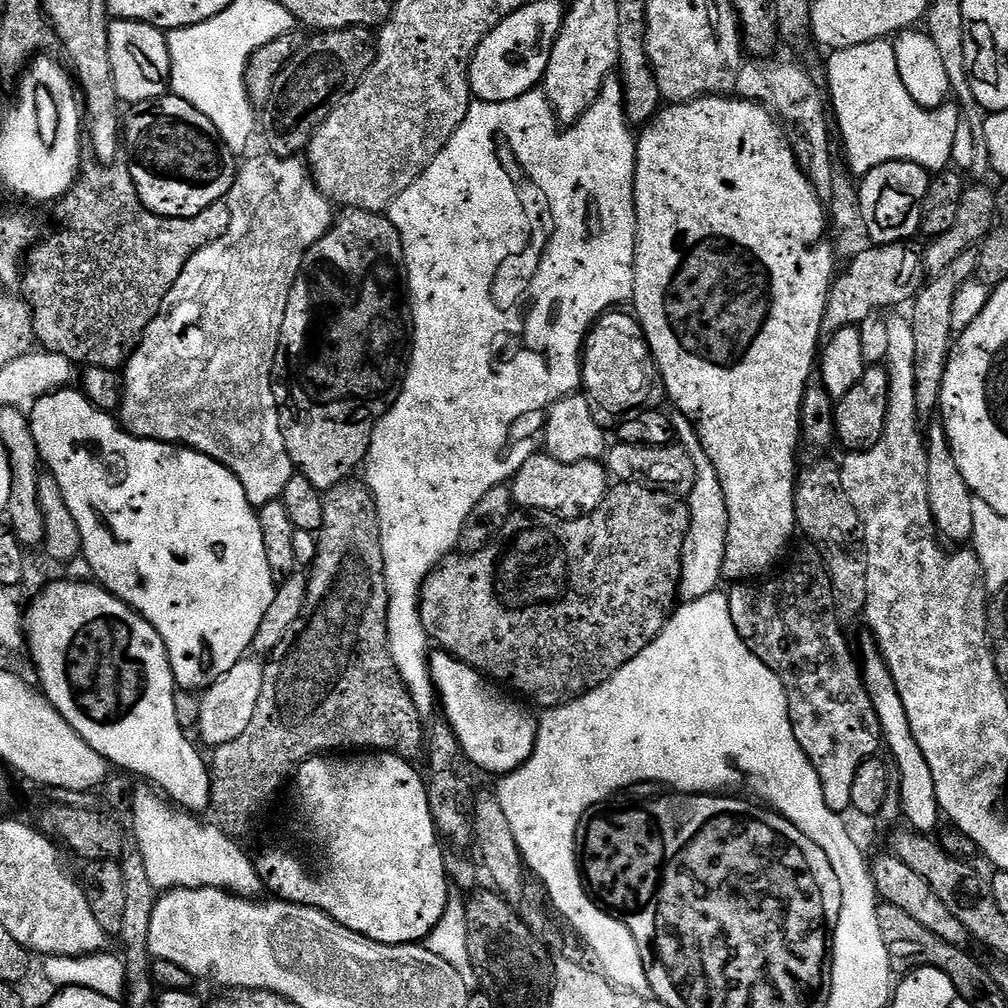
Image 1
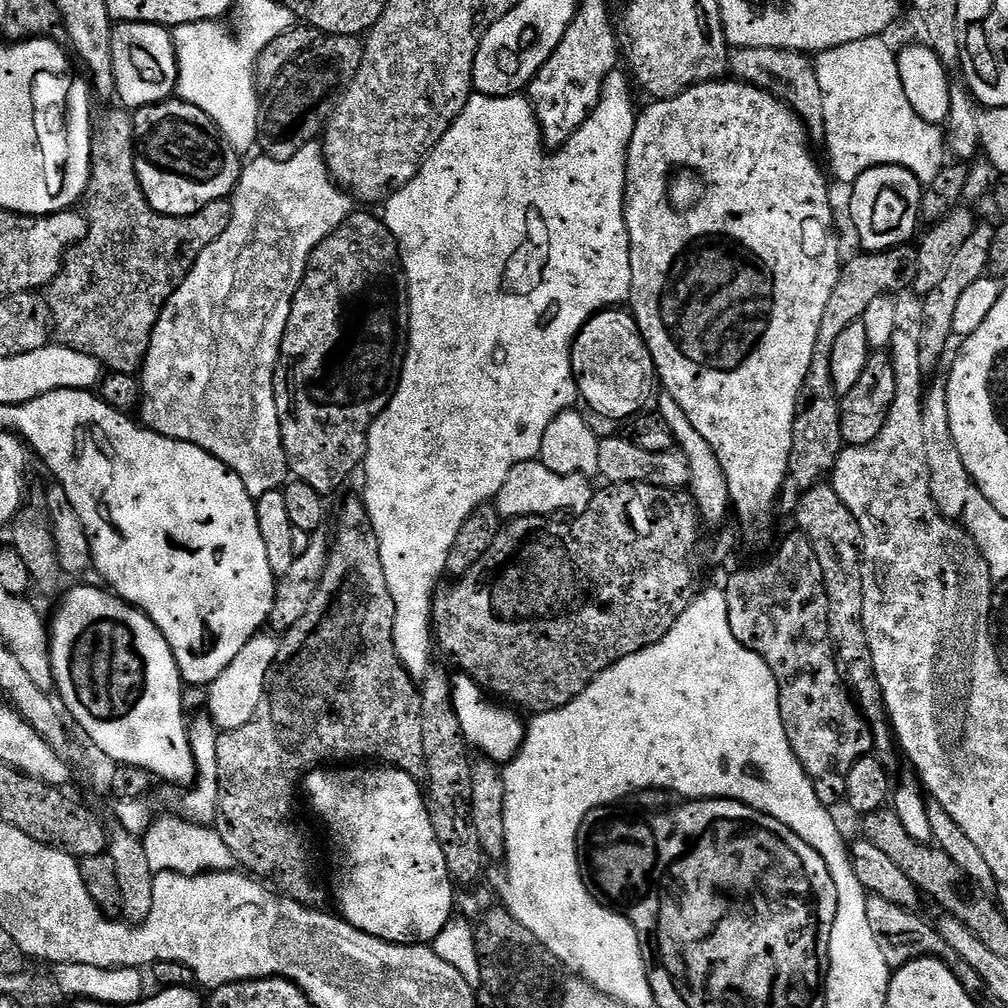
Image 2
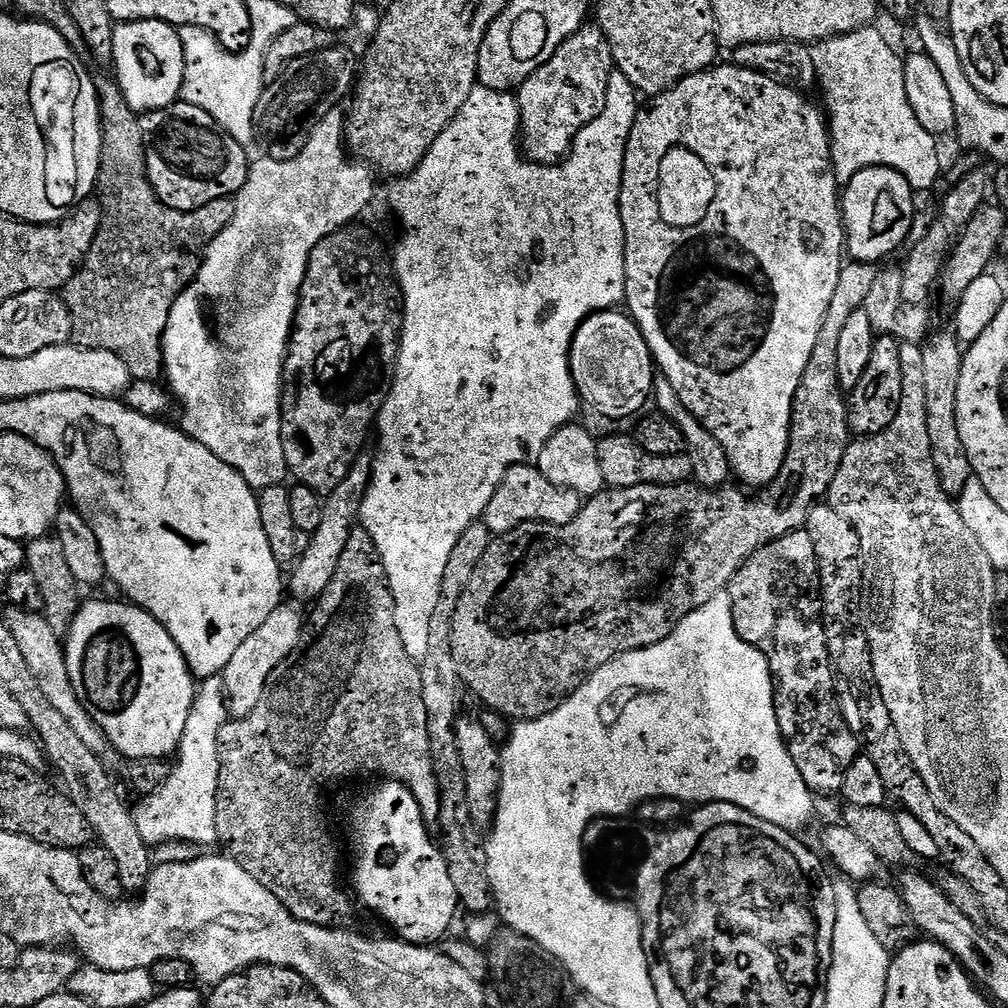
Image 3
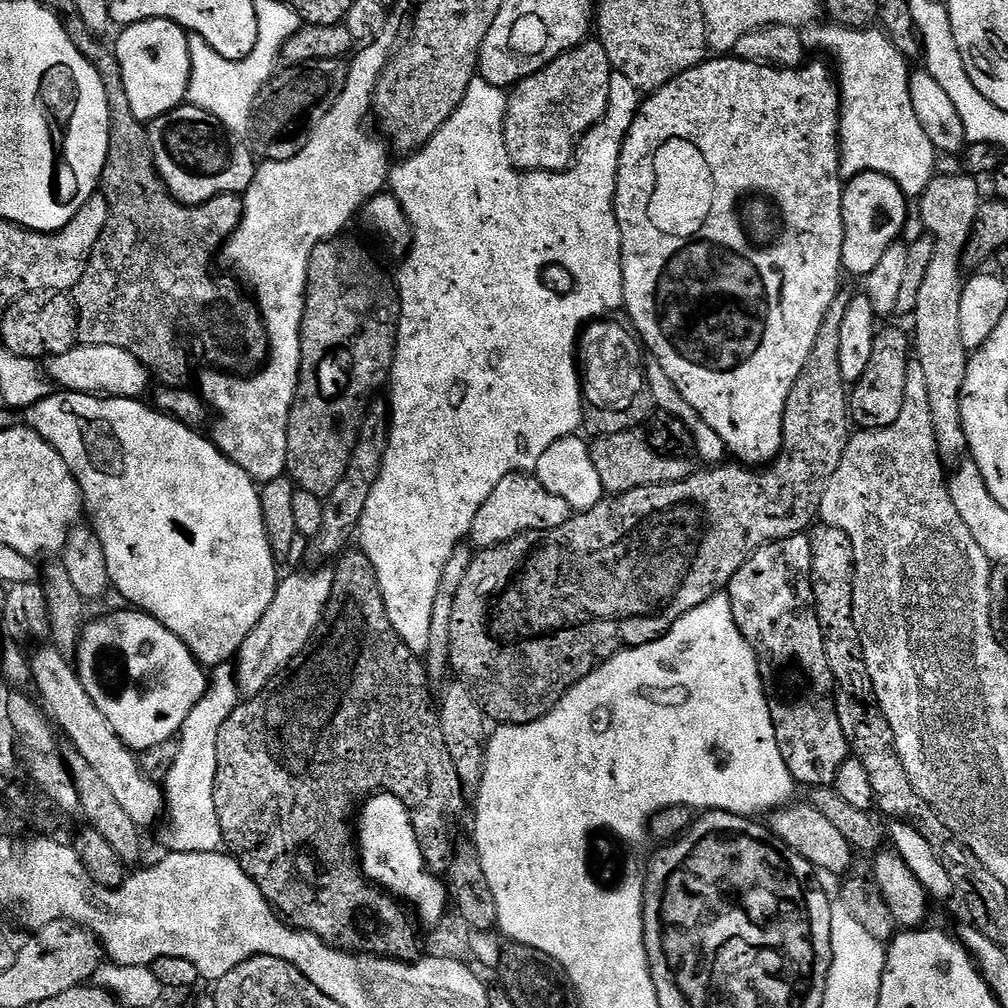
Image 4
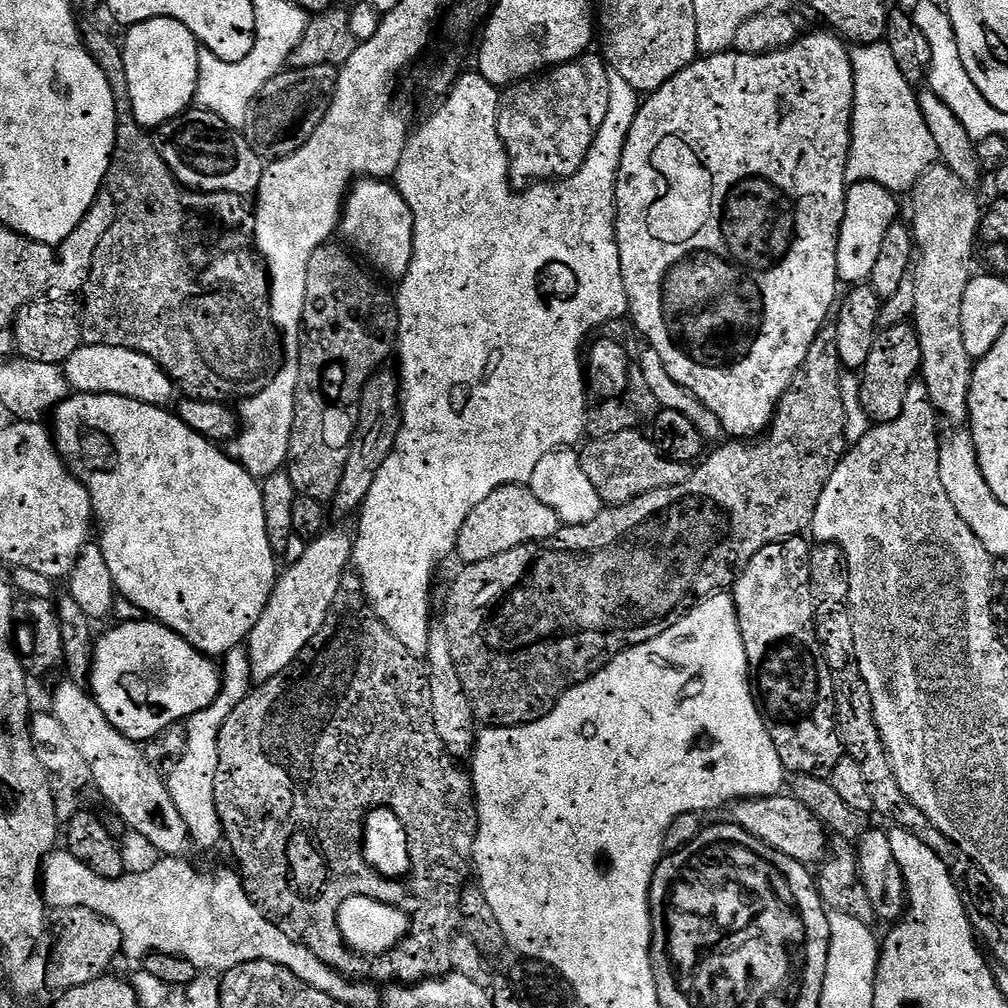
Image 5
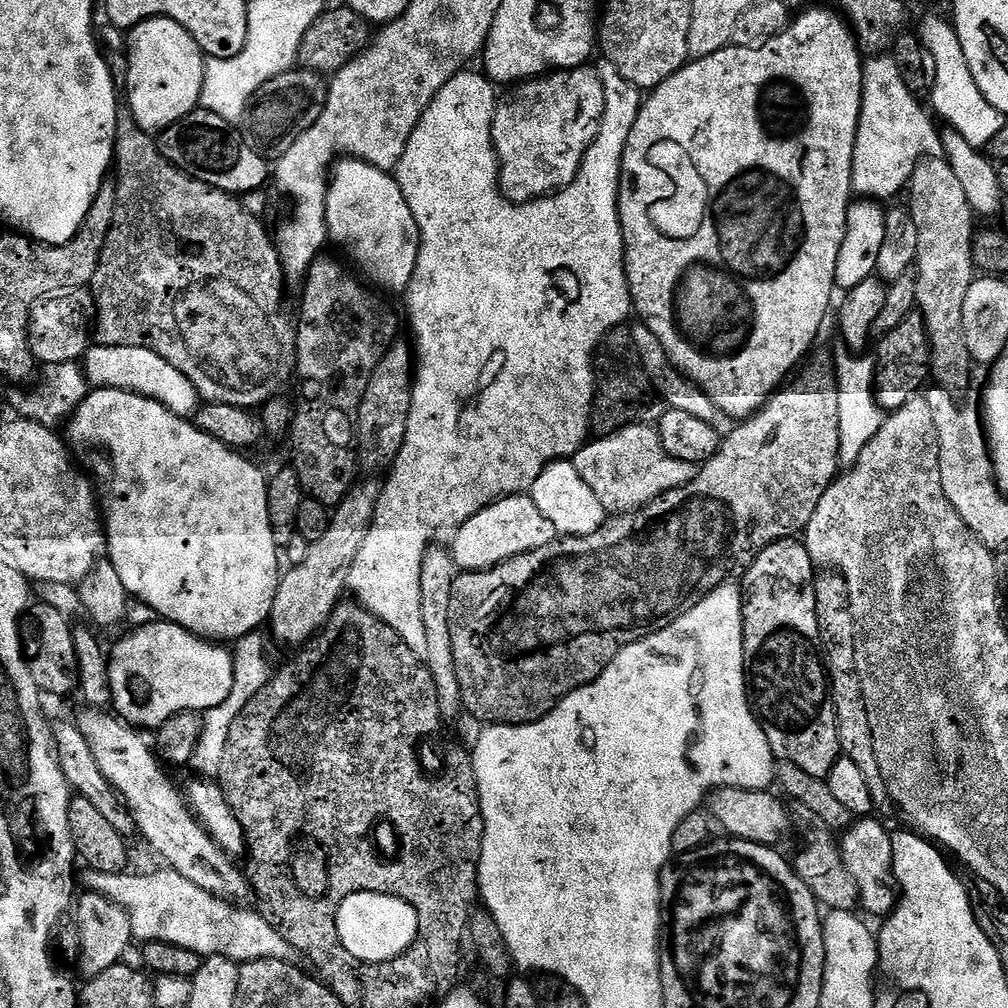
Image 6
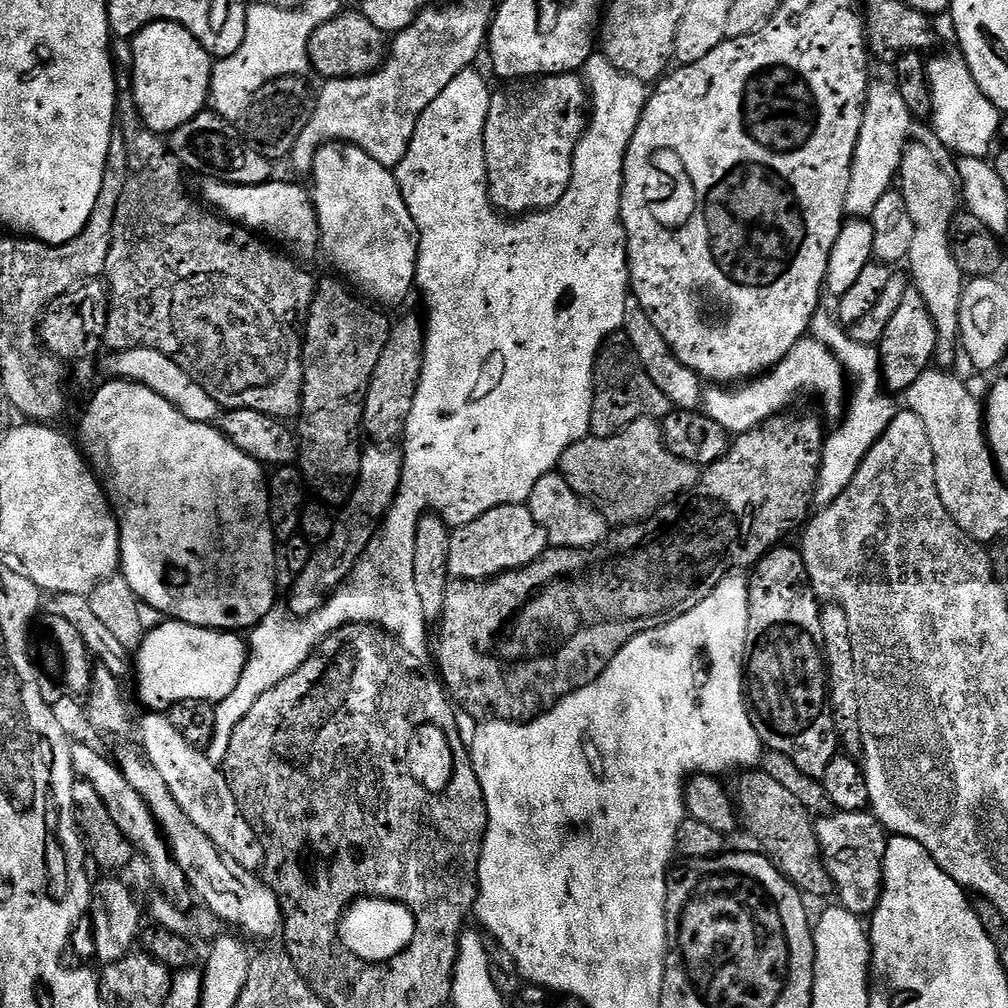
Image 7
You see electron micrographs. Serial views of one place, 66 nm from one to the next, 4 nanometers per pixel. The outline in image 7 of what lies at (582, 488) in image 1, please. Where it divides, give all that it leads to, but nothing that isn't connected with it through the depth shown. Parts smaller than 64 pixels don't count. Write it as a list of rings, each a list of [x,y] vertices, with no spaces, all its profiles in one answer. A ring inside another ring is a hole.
[[[507,504],[486,510],[482,518],[455,529],[450,538],[450,577],[458,580],[490,580],[504,572],[526,567],[548,551],[546,530],[534,518],[527,504]]]

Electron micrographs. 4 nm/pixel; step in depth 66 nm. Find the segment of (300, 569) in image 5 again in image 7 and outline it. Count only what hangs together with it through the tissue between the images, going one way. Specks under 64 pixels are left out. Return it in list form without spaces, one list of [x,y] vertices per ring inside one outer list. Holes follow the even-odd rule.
[[[368,446],[360,457],[360,477],[347,504],[339,509],[336,516],[334,534],[325,544],[319,545],[311,553],[309,564],[295,577],[292,593],[288,596],[286,607],[291,615],[299,618],[318,610],[329,595],[347,581],[356,568],[356,563],[364,557],[364,551],[376,536],[402,482],[404,457],[396,446]]]

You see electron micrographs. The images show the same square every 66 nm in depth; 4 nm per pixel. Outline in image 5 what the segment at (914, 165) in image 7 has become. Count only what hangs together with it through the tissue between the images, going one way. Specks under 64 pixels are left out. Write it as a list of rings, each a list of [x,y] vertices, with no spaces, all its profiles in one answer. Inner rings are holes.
[[[937,162],[927,168],[918,178],[912,188],[912,220],[910,227],[914,233],[914,244],[918,249],[918,263],[914,268],[914,327],[920,335],[922,346],[922,362],[920,363],[920,376],[924,381],[926,390],[930,390],[932,405],[941,417],[944,416],[952,426],[968,424],[968,399],[972,385],[972,370],[974,360],[966,354],[966,343],[962,334],[962,302],[967,284],[974,275],[972,259],[976,256],[978,233],[982,215],[982,204],[976,201],[973,189],[954,170],[950,170],[942,162]]]

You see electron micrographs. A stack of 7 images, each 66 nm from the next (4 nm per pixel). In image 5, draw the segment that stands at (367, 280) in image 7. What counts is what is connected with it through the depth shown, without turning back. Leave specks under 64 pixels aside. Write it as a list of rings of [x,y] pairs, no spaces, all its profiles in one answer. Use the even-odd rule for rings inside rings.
[[[367,178],[355,181],[344,198],[338,228],[341,233],[344,231],[353,253],[362,252],[394,280],[403,279],[413,260],[416,227],[410,206],[406,206],[406,198],[402,198],[402,194],[389,181]]]

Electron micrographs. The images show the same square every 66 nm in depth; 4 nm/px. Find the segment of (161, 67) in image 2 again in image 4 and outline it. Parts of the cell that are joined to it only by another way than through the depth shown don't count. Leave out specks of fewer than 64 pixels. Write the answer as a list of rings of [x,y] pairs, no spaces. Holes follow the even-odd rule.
[[[143,20],[137,24],[127,25],[121,32],[124,33],[117,38],[116,44],[114,43],[114,51],[118,62],[122,66],[122,82],[126,82],[126,94],[130,98],[130,110],[134,110],[134,118],[151,122],[157,120],[162,114],[172,112],[176,108],[181,107],[185,103],[188,94],[188,83],[190,82],[190,74],[192,73],[192,67],[190,66],[190,46],[188,45],[189,33],[185,32],[183,28],[178,27],[172,20]]]

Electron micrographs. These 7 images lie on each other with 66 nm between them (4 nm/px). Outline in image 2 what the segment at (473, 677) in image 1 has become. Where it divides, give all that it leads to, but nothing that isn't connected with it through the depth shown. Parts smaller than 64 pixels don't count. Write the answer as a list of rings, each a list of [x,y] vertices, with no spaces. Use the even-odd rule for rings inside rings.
[[[456,674],[452,677],[452,697],[454,710],[458,714],[458,722],[462,726],[462,734],[475,751],[476,748],[480,751],[477,753],[496,761],[501,766],[520,753],[520,747],[524,744],[526,724],[525,721],[522,722],[515,716],[517,713],[511,707],[497,702],[480,687],[478,682],[474,682],[463,674]]]

